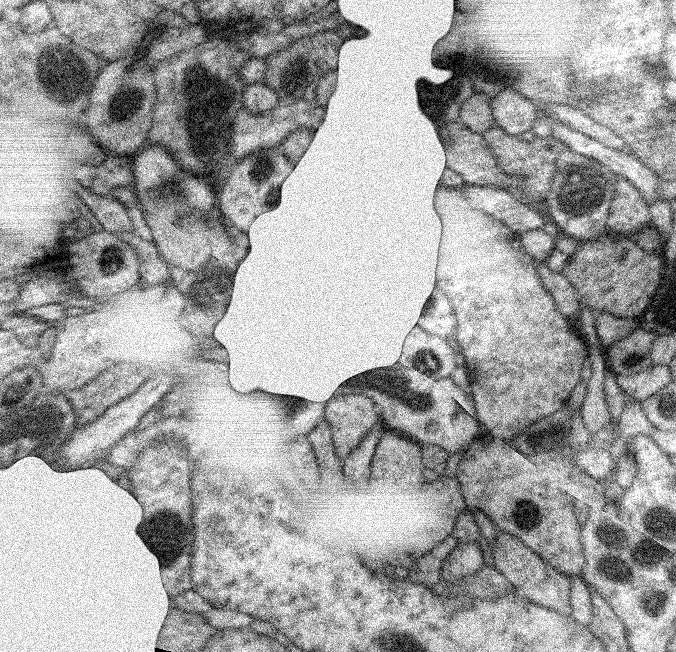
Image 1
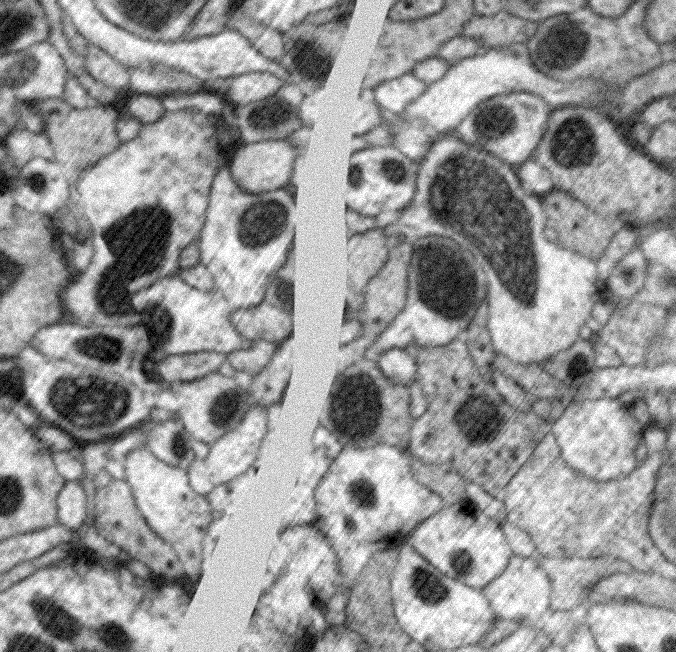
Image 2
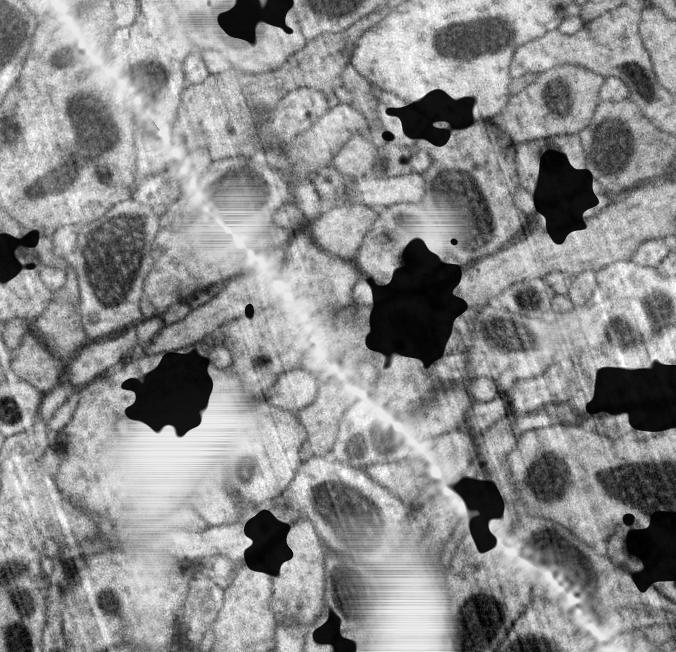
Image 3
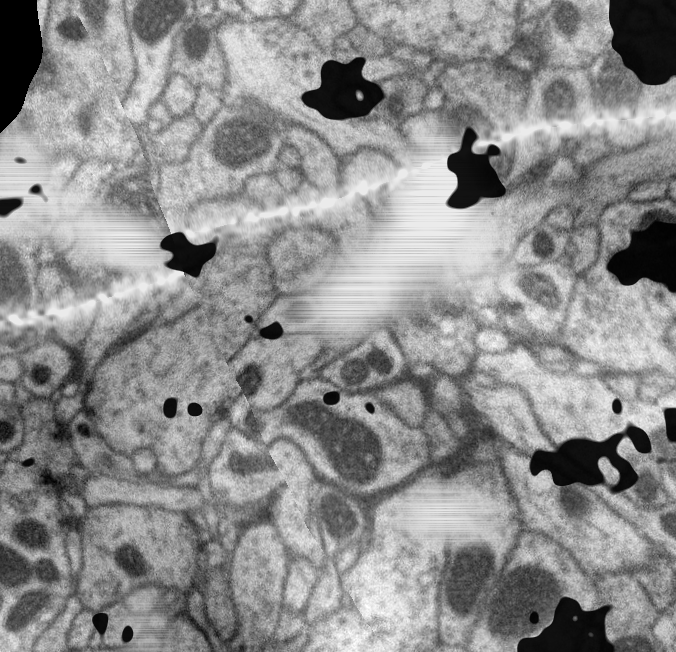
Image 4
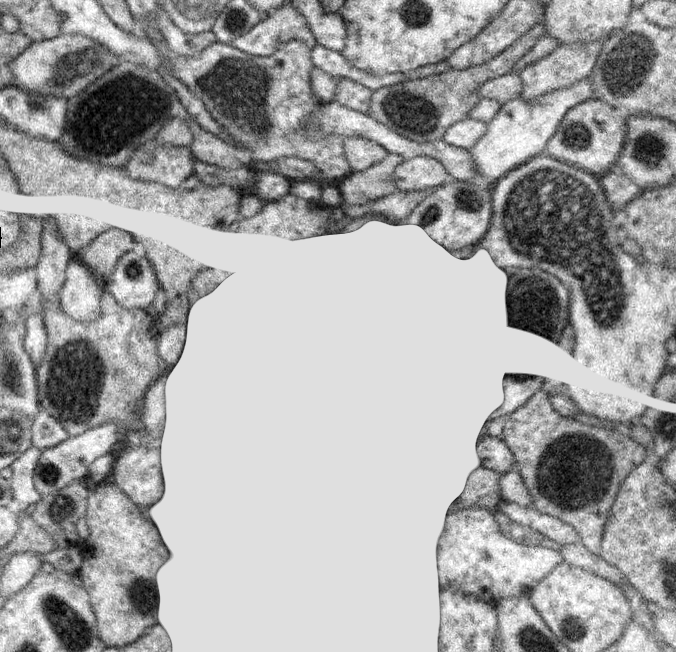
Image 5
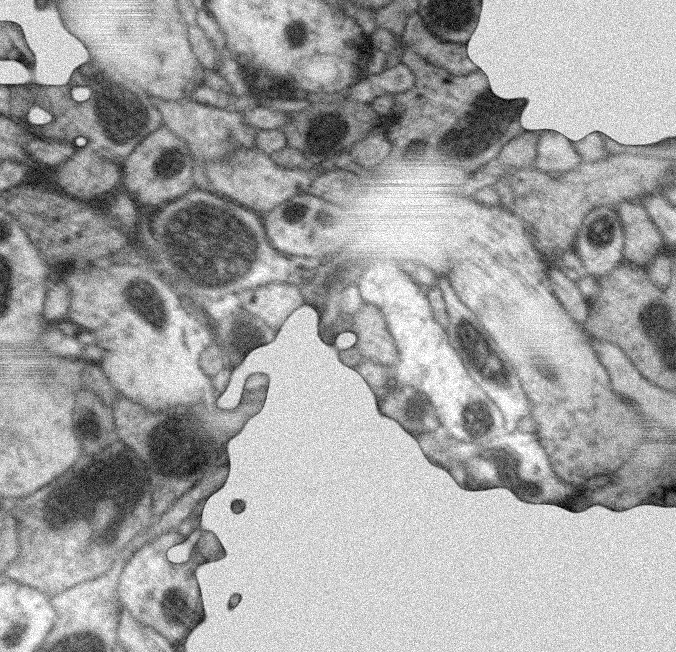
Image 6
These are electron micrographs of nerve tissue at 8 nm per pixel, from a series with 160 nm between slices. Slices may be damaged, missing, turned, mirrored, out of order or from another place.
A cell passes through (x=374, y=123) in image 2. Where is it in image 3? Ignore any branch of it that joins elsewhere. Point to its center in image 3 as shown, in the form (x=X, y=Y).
(x=341, y=231)

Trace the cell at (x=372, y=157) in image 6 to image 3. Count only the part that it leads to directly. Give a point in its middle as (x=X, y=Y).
(x=356, y=160)

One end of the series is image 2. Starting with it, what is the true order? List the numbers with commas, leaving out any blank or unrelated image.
2, 5, 6, 1, 4, 3

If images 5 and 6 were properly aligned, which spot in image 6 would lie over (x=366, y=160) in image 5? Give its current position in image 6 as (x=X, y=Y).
(x=373, y=162)

